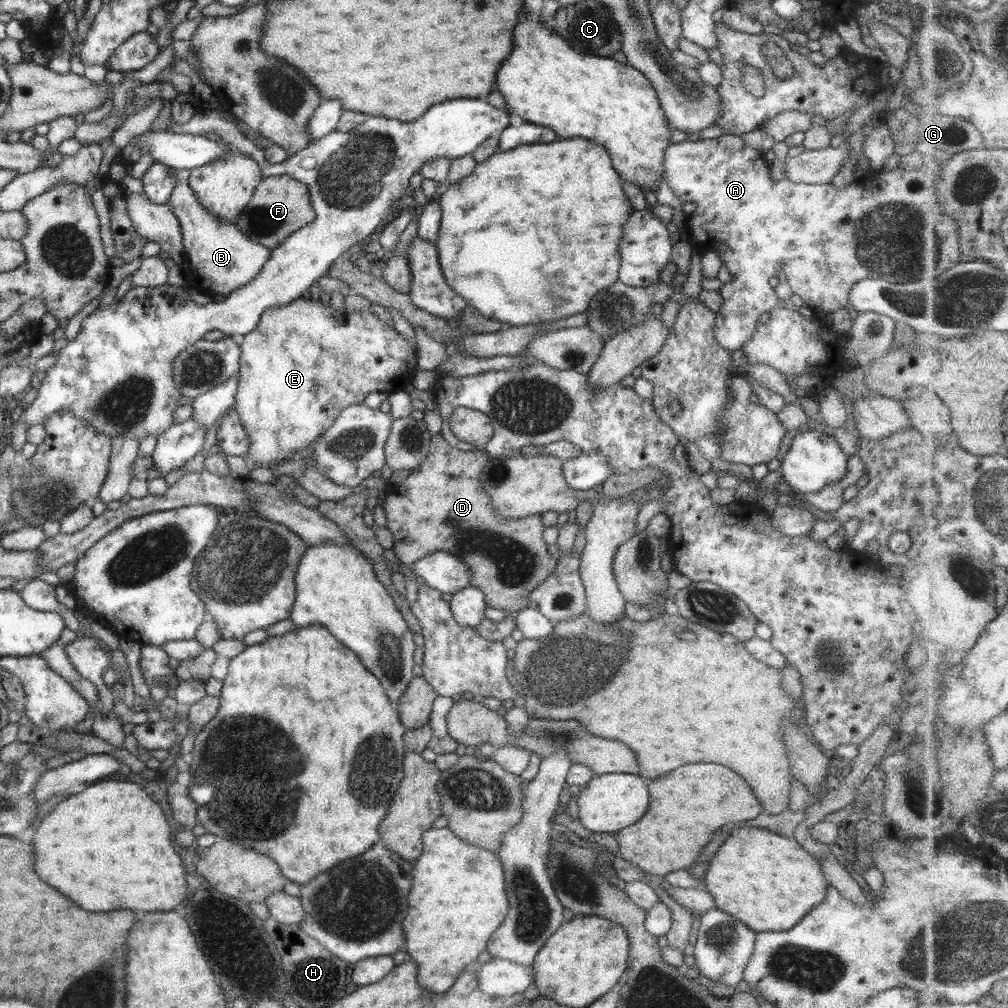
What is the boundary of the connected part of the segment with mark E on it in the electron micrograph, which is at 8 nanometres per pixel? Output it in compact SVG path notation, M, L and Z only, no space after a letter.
M308 295L290 304L267 308L252 333L239 339L237 393L231 406L245 430L248 448L243 458L250 468L269 468L283 462L287 456L302 453L325 430L328 430L342 408L363 402L369 392L401 391L412 382L417 372L417 348L411 349L391 327L383 325L373 313L343 312L344 322L337 323L330 306L323 307Z

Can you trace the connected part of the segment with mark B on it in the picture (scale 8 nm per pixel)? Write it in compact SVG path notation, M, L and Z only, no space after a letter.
M171 169L171 175L175 177L175 186L167 202L173 216L179 221L179 231L182 234L185 254L185 261L182 263L184 282L192 290L227 297L235 288L241 288L255 278L267 262L270 249L249 240L234 223L219 220L211 212L207 212L189 188L189 173L190 170Z

